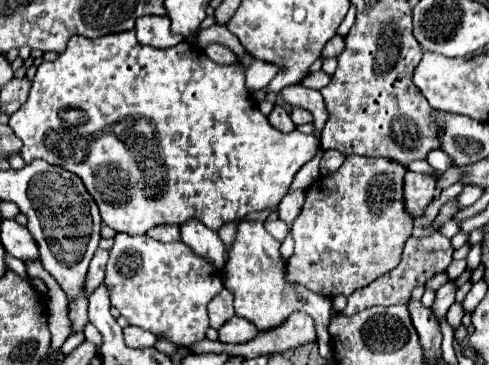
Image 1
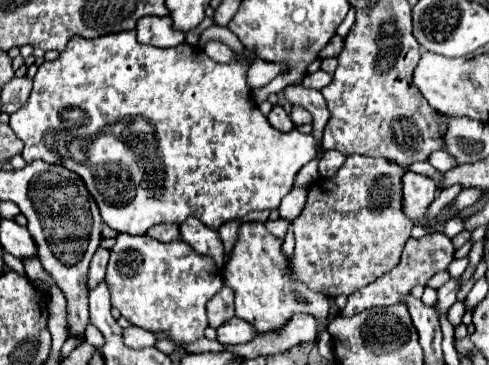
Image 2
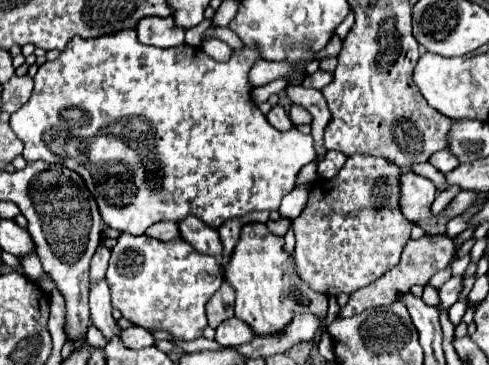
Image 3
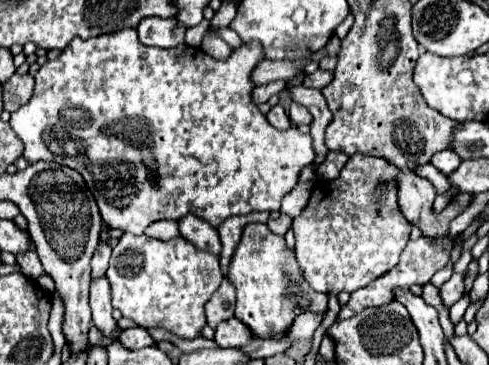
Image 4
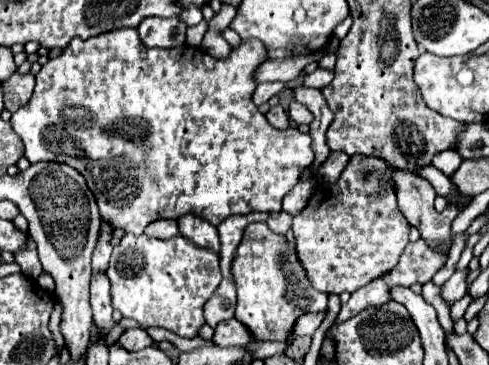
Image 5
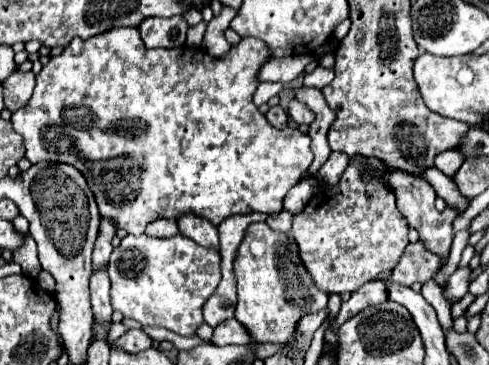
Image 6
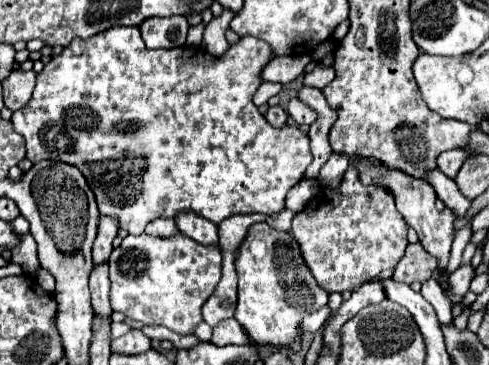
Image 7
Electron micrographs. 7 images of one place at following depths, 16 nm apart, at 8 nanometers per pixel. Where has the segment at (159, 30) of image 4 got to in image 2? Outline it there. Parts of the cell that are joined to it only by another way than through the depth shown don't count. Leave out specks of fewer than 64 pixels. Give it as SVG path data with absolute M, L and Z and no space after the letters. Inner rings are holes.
M144 16L136 22L136 34L140 44L156 46L156 48L172 48L184 42L182 32L172 30L172 20L168 16Z

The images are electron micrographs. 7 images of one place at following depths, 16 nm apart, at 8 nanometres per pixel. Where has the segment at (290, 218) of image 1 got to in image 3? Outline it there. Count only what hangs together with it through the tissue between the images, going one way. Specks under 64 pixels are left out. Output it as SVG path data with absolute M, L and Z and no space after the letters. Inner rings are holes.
M308 184L308 186L294 188L288 196L284 196L284 200L282 200L282 204L280 204L280 210L278 210L282 218L294 220L294 218L302 212L302 208L304 208L304 204L306 204L306 200L308 200L308 188L310 188L310 184Z

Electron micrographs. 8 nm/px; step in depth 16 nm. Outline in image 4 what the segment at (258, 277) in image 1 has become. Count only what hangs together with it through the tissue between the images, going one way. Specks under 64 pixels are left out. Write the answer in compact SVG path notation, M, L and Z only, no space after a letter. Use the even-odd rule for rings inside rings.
M248 224L228 266L228 280L236 288L236 318L250 326L254 336L280 338L296 314L326 314L328 296L314 292L298 274L294 252L286 250L282 236L272 234L264 224Z

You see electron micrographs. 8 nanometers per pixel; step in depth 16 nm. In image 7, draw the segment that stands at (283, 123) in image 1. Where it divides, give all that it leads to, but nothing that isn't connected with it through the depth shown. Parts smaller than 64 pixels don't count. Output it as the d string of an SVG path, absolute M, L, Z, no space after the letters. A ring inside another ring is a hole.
M272 106L264 116L266 116L266 120L268 120L272 126L276 126L276 128L284 128L284 126L288 124L288 116L286 116L286 112L284 112L280 106Z

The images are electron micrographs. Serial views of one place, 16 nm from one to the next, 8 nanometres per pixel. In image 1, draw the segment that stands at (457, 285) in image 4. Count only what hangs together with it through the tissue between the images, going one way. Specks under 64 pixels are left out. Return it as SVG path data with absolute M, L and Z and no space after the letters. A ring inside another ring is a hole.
M446 282L446 284L436 292L436 300L434 300L434 304L432 304L430 308L432 308L432 312L434 312L434 316L436 316L438 322L446 316L448 308L454 304L454 292L456 292L456 288L454 288L452 282Z

